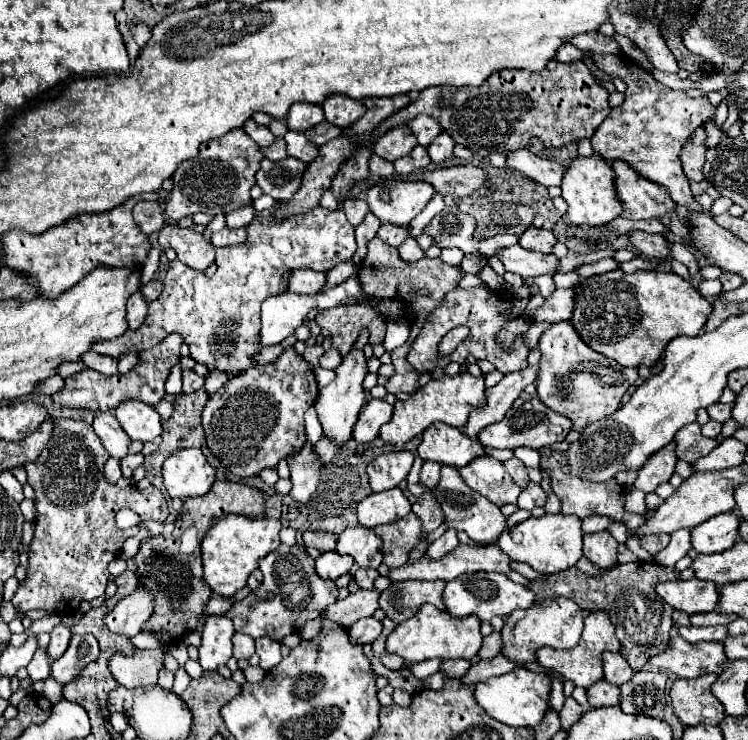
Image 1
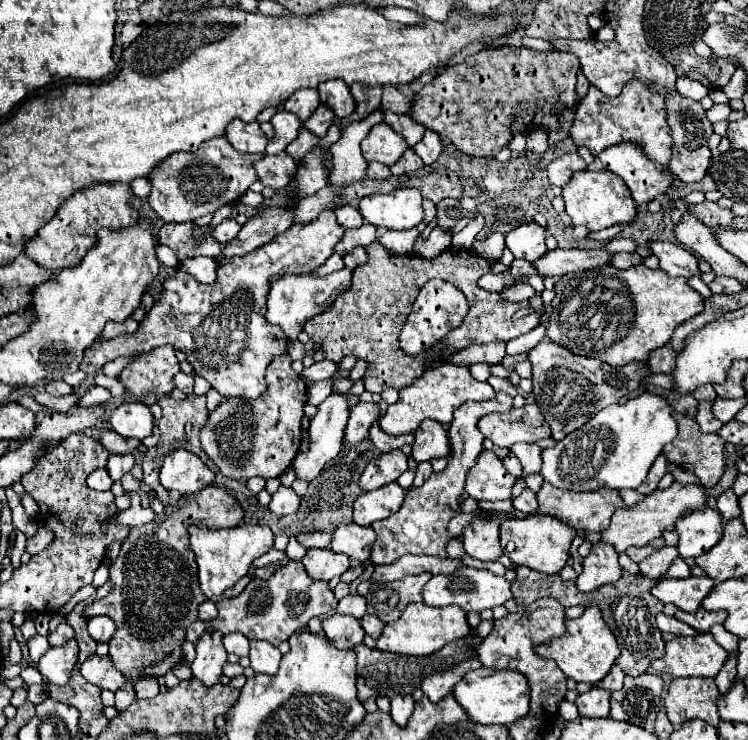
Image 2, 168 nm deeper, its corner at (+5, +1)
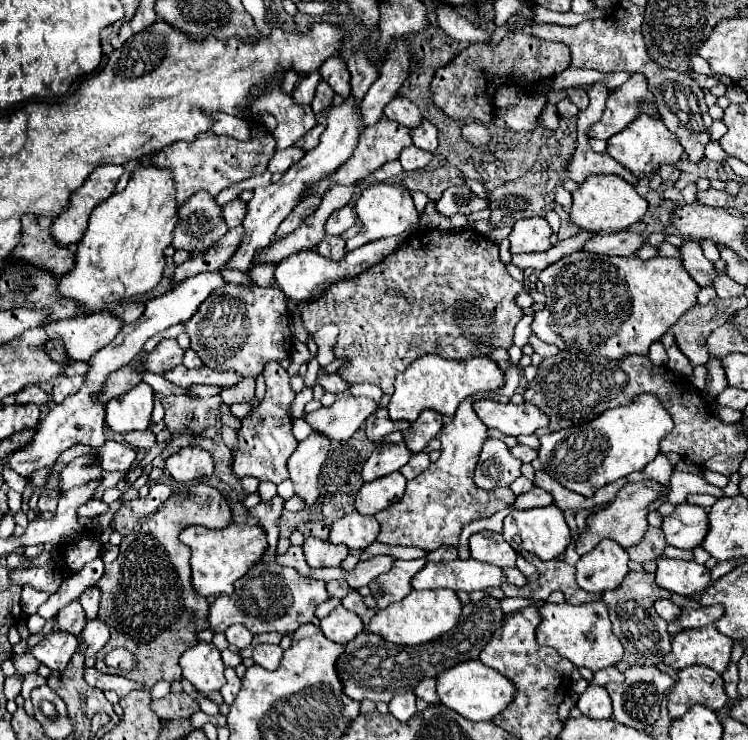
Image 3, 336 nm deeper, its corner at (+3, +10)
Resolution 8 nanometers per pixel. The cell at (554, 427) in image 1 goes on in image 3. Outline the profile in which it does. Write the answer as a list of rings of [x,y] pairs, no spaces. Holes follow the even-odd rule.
[[[474,401],[474,411],[486,427],[506,435],[530,435],[540,427],[548,427],[548,417],[534,405]]]

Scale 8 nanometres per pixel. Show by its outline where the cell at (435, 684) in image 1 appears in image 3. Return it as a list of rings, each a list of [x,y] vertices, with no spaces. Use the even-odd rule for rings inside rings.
[[[424,679],[424,681],[420,681],[420,685],[412,693],[418,699],[424,699],[428,703],[438,703],[436,701],[436,689],[434,689],[434,685],[436,685],[436,679]]]

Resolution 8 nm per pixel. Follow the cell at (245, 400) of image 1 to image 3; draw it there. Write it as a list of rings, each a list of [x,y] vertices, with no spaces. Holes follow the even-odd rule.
[[[272,361],[264,369],[264,379],[268,385],[264,401],[252,411],[250,419],[242,421],[242,429],[238,431],[238,453],[234,455],[234,473],[236,477],[256,477],[258,481],[282,483],[288,479],[286,461],[296,449],[296,439],[292,435],[292,419],[288,417],[290,403],[294,399],[294,391],[290,389],[290,377],[280,363]]]

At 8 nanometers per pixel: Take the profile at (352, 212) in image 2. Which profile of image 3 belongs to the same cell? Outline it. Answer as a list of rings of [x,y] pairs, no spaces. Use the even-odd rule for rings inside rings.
[[[344,205],[340,209],[336,209],[328,219],[326,219],[326,235],[340,235],[342,231],[350,229],[356,221],[356,215],[352,213],[352,205]]]

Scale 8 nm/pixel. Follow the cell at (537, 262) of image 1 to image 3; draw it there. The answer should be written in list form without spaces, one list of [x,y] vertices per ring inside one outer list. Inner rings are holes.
[[[618,231],[618,233],[602,233],[586,241],[584,251],[600,253],[600,255],[618,255],[618,257],[632,257],[642,245],[646,243],[642,233],[632,231]]]

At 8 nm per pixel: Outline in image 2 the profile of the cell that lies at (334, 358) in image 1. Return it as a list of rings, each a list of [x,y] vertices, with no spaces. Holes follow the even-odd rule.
[[[324,358],[320,362],[314,362],[310,368],[306,368],[304,370],[304,378],[316,382],[316,380],[322,380],[322,378],[330,378],[336,370],[338,370],[338,362],[330,364],[330,360]]]

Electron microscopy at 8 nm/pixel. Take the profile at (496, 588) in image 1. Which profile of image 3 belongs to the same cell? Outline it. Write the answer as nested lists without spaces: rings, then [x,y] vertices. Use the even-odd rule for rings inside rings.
[[[456,559],[456,561],[442,561],[442,563],[426,563],[424,569],[420,569],[412,577],[412,589],[452,589],[452,591],[482,591],[486,587],[500,587],[506,581],[502,569],[496,569],[496,565],[480,563],[474,559]]]

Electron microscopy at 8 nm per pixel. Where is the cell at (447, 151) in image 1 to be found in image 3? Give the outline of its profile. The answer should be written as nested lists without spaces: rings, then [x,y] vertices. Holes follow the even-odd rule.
[[[422,121],[422,125],[410,129],[410,135],[412,135],[412,141],[416,147],[420,147],[422,151],[430,151],[434,153],[436,147],[438,147],[438,131],[432,123],[428,121]]]

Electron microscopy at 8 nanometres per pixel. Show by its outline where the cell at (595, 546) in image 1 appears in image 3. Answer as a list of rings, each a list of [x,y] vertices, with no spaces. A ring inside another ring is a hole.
[[[600,541],[576,563],[576,581],[584,591],[602,593],[620,587],[628,573],[628,553],[614,541]]]

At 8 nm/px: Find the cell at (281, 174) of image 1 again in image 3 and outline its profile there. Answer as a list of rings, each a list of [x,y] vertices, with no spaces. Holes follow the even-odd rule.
[[[288,147],[284,151],[276,151],[272,161],[268,163],[268,171],[270,173],[286,173],[290,169],[290,165],[298,163],[302,159],[304,151],[300,147]]]

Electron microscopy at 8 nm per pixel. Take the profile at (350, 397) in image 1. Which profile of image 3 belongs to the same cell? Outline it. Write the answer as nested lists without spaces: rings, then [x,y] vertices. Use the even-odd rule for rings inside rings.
[[[312,433],[308,439],[298,443],[296,451],[288,459],[290,481],[294,483],[296,495],[310,507],[318,499],[318,473],[328,455],[330,441]]]

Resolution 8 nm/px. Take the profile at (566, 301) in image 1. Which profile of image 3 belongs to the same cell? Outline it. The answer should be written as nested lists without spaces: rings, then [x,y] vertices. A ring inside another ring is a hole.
[[[420,227],[416,229],[412,235],[406,237],[406,241],[392,253],[388,255],[384,261],[372,265],[370,269],[366,269],[362,275],[358,277],[352,277],[352,279],[344,279],[344,281],[336,281],[332,283],[322,297],[318,299],[312,299],[312,301],[300,301],[298,303],[298,309],[302,313],[302,321],[304,321],[304,327],[306,331],[312,335],[318,327],[326,325],[326,323],[334,323],[338,325],[340,329],[340,335],[338,335],[338,345],[334,349],[334,357],[336,359],[348,359],[348,367],[342,367],[338,369],[338,375],[348,381],[348,383],[374,383],[378,385],[386,395],[392,395],[394,393],[394,377],[396,373],[404,371],[414,359],[422,357],[422,355],[428,355],[428,353],[434,353],[434,355],[440,355],[440,357],[446,357],[446,359],[466,359],[466,357],[476,357],[476,355],[490,355],[488,351],[492,349],[498,349],[498,347],[504,347],[504,349],[510,349],[512,345],[512,335],[514,335],[514,325],[518,323],[518,319],[522,317],[522,309],[518,309],[514,305],[514,297],[518,293],[522,293],[524,285],[514,281],[506,267],[500,263],[500,257],[498,257],[498,245],[494,241],[490,241],[488,237],[480,235],[480,233],[474,233],[472,229],[452,229],[452,231],[440,231],[440,229],[428,229],[428,227]]]

